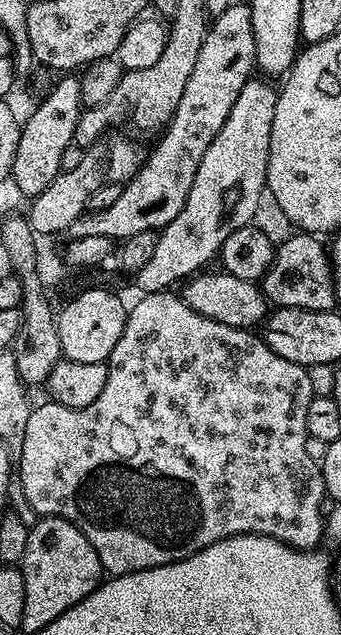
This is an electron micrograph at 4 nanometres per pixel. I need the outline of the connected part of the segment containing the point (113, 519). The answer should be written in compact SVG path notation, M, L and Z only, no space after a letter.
M174 291L149 292L140 295L138 298L140 300L135 305L133 303L130 305L125 330L121 330L121 339L117 342L117 346L113 346L113 354L105 361L107 365L105 390L101 390L97 402L89 402L89 406L84 408L70 408L54 402L46 402L47 404L41 405L40 408L38 406L32 407L29 422L26 423L24 430L23 445L17 451L17 479L23 487L24 497L28 505L33 508L39 518L60 516L62 520L67 520L73 526L77 526L77 530L81 530L81 534L85 534L85 538L89 538L89 546L93 546L93 550L97 550L97 558L101 562L104 573L110 574L112 577L124 576L130 572L140 572L146 568L156 568L162 564L172 564L178 560L183 560L187 556L192 556L195 552L205 550L205 546L213 546L213 542L224 540L230 536L244 536L250 532L258 536L268 536L274 540L280 540L291 548L318 549L320 547L319 539L322 541L325 536L325 507L323 508L325 493L318 459L314 455L311 457L311 452L307 449L309 437L305 416L309 414L309 402L316 395L310 385L308 369L301 367L297 362L289 362L289 358L281 358L281 354L273 354L273 350L269 350L269 346L263 340L262 335L256 334L254 331L245 328L234 328L233 326L221 326L221 322L213 322L213 318L205 318L201 314L197 314L197 310L193 310L185 303L182 295L176 294Z

